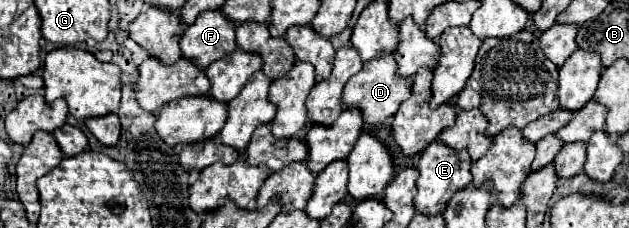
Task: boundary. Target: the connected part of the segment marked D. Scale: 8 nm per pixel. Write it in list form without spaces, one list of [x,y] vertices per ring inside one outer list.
[[[390,53],[386,57],[374,57],[374,61],[368,61],[364,69],[350,79],[342,95],[342,109],[360,107],[364,113],[366,127],[372,127],[392,117],[398,111],[398,105],[406,101],[410,95],[412,95],[412,77],[398,77],[398,65],[394,65],[394,53]]]

